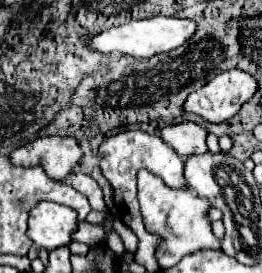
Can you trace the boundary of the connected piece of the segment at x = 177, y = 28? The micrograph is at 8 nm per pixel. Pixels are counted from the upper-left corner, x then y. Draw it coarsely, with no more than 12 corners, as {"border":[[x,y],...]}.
{"border":[[131,20],[87,40],[89,50],[151,58],[187,42],[195,22]]}

